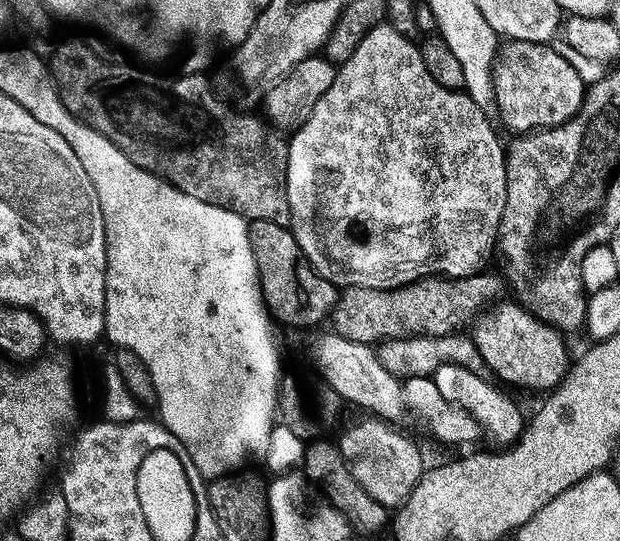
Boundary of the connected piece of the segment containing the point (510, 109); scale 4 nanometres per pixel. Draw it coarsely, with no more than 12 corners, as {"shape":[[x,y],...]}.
{"shape":[[503,40],[496,113],[525,135],[580,111],[587,82],[553,44]]}

